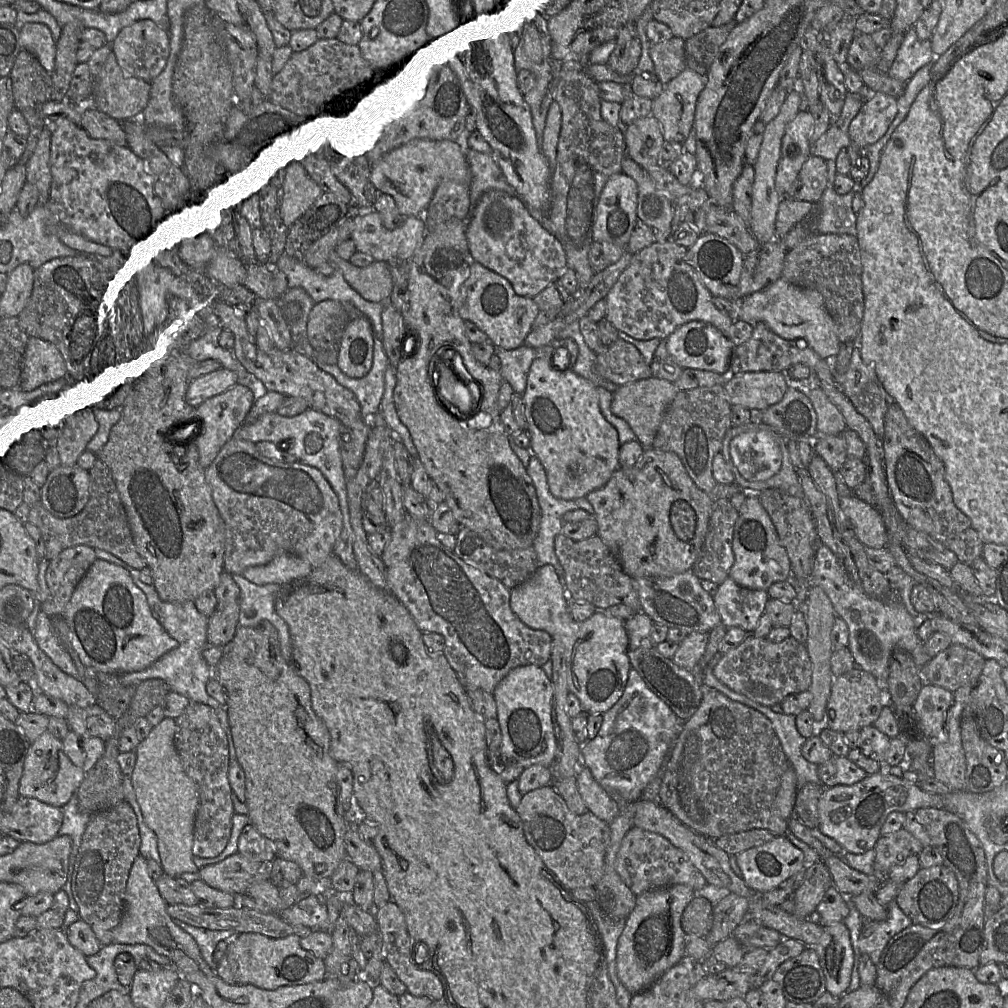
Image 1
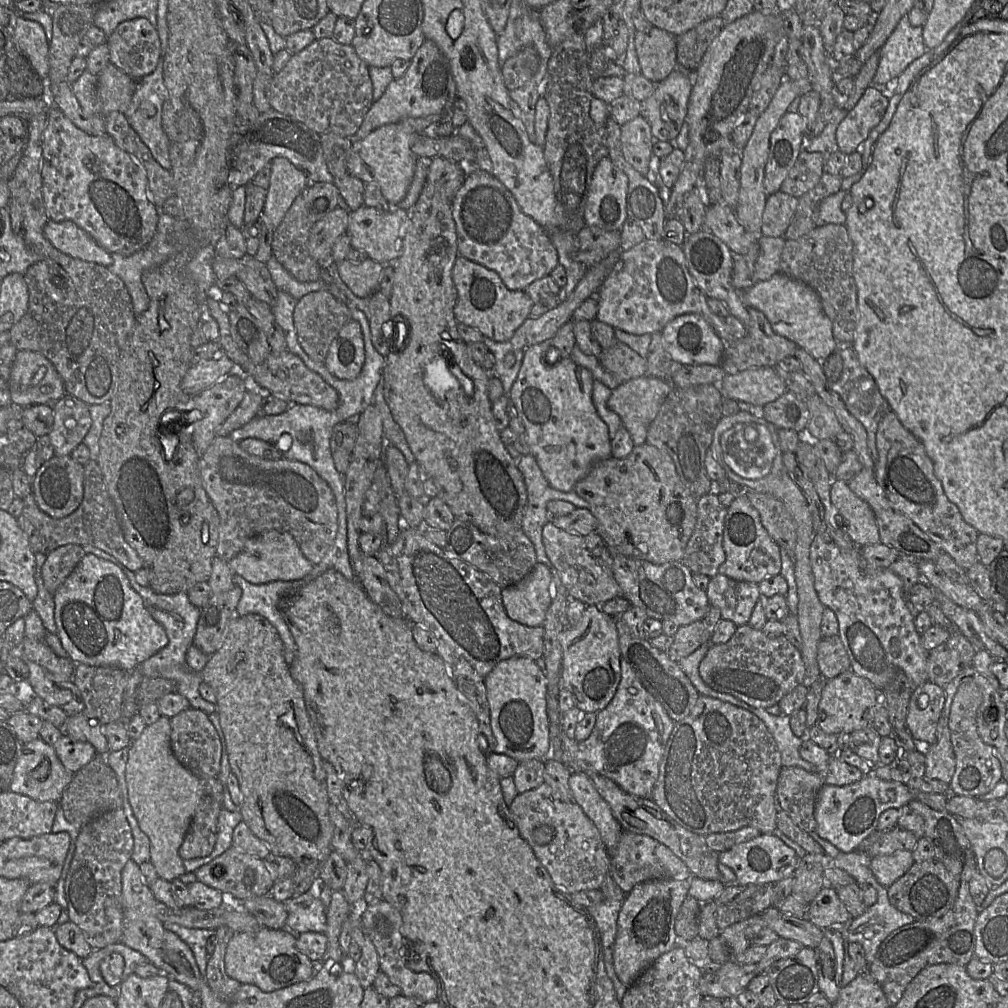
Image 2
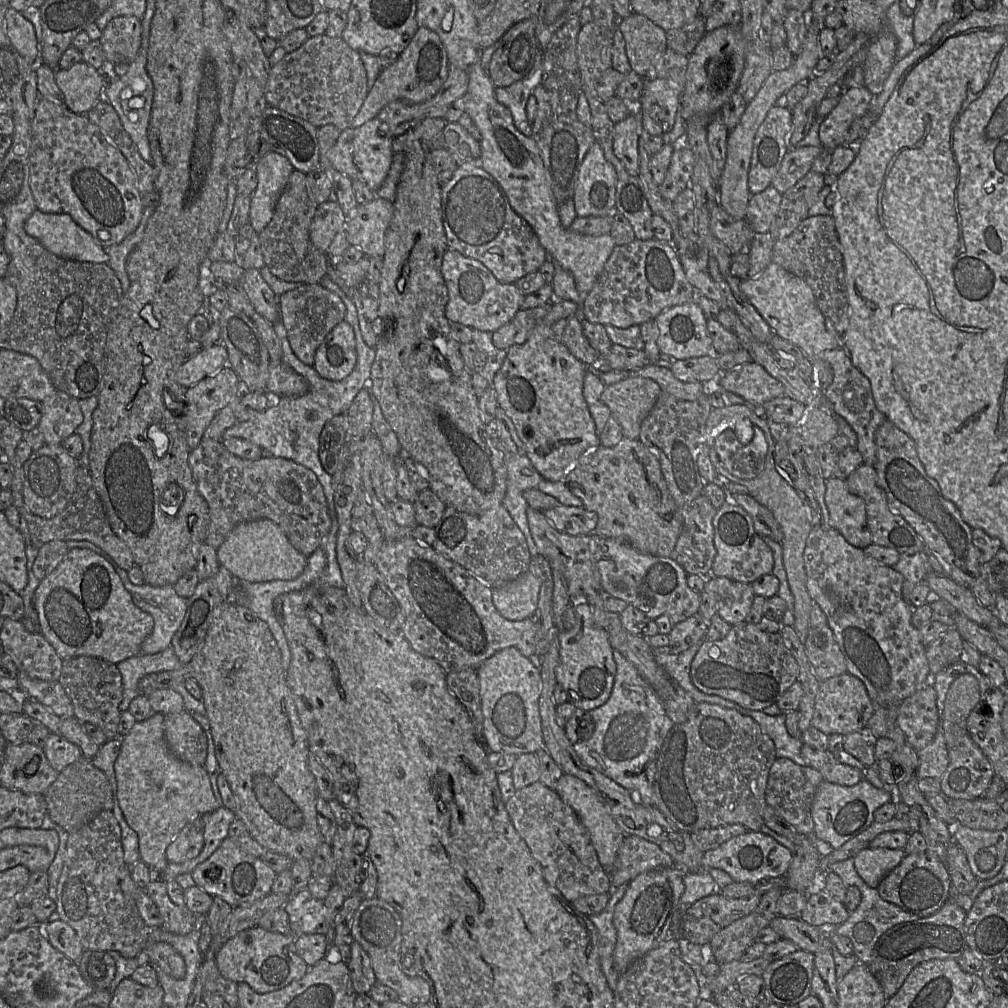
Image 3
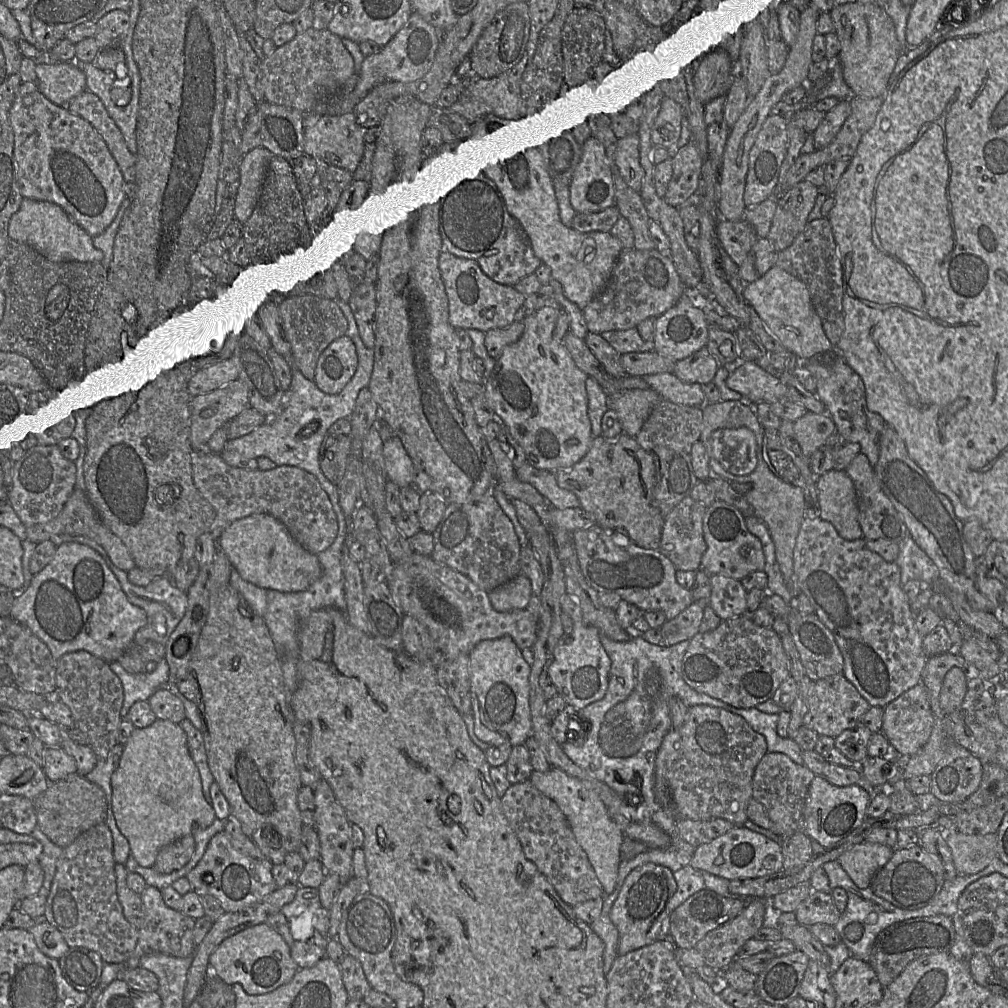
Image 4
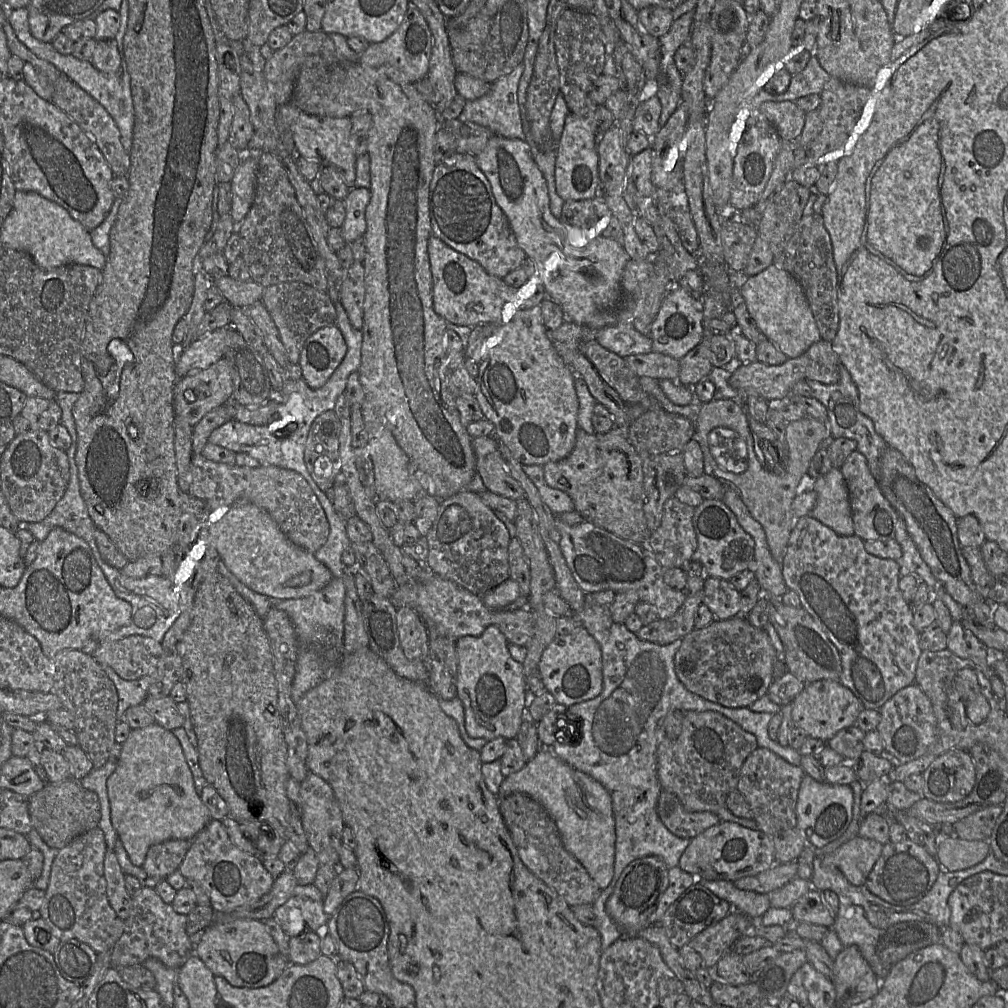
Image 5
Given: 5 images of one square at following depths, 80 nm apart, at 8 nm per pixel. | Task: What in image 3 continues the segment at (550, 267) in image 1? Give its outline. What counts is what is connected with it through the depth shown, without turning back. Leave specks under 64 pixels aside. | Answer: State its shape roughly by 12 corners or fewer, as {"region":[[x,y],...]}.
{"region":[[478,162],[441,186],[449,249],[503,284],[550,259]]}

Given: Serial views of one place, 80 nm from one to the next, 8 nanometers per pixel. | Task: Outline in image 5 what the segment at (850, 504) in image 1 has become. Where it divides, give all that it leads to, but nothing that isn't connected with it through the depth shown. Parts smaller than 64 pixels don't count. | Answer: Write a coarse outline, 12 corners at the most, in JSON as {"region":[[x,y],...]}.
{"region":[[833,467],[810,480],[810,516],[840,536],[855,535],[849,492]]}

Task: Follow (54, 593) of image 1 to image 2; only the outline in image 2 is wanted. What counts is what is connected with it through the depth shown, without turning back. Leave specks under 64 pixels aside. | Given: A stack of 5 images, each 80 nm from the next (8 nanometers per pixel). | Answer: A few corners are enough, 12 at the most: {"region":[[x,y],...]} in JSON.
{"region":[[67,544],[46,555],[41,575],[50,594],[86,553]]}

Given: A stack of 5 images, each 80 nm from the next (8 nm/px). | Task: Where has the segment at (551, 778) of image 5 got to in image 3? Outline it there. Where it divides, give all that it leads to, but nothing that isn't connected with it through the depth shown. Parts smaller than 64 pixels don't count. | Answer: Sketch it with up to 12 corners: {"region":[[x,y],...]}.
{"region":[[563,773],[554,790],[589,831],[610,874],[625,836],[596,793]]}

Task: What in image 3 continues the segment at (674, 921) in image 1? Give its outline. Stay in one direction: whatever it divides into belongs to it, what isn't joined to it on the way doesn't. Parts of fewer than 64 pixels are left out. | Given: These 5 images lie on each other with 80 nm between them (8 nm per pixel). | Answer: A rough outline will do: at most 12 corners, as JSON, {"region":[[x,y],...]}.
{"region":[[676,868],[641,873],[613,914],[619,975],[670,937]]}

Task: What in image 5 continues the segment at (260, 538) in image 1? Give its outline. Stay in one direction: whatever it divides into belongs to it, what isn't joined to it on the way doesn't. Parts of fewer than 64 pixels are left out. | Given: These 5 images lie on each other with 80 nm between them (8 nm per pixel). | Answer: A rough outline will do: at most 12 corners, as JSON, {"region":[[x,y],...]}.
{"region":[[190,450],[189,493],[213,510],[269,513],[314,553],[330,532],[310,484],[293,470],[238,467]]}

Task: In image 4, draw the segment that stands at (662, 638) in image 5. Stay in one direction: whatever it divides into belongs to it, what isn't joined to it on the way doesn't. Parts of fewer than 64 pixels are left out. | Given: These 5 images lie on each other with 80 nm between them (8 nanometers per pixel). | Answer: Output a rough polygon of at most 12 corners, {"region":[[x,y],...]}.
{"region":[[693,601],[660,628],[661,647],[692,639],[703,608]]}

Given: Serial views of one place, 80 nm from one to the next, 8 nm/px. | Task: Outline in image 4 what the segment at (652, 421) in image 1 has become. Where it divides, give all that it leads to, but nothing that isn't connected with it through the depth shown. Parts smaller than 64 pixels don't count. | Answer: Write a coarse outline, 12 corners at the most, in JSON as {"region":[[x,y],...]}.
{"region":[[652,388],[606,397],[633,438],[661,399]]}

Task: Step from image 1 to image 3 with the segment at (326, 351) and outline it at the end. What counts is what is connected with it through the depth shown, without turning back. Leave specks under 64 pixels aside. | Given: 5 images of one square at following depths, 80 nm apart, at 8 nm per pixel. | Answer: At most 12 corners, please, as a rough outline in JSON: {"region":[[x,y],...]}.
{"region":[[319,284],[278,296],[279,319],[297,358],[317,348],[346,307]]}

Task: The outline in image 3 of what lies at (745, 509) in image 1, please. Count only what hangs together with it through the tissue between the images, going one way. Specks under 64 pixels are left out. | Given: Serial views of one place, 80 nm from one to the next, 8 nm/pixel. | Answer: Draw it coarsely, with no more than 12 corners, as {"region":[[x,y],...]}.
{"region":[[724,503],[713,518],[713,576],[751,584],[773,552],[751,516]]}

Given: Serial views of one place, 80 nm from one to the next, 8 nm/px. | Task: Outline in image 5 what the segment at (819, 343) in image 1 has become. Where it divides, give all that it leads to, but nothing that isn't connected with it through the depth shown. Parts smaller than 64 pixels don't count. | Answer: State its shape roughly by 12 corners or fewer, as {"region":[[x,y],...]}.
{"region":[[772,263],[731,269],[757,327],[788,358],[822,339],[802,286]]}

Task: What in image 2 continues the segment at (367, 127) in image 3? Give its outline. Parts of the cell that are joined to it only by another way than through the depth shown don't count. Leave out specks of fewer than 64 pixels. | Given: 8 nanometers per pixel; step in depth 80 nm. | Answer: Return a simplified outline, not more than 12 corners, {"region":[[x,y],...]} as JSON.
{"region":[[389,124],[353,142],[349,173],[391,205],[406,196],[425,132]]}

